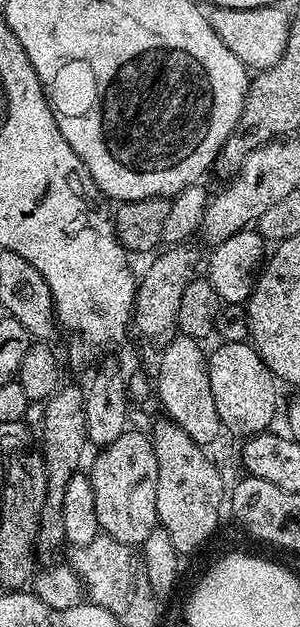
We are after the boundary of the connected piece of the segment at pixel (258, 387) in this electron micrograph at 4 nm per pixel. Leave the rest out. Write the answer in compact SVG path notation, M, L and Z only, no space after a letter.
M231 340L221 345L215 353L207 356L207 367L209 386L213 390L213 406L217 406L220 425L226 431L228 428L239 438L250 438L272 427L275 411L281 408L281 400L279 404L279 396L275 393L277 381L250 343Z

